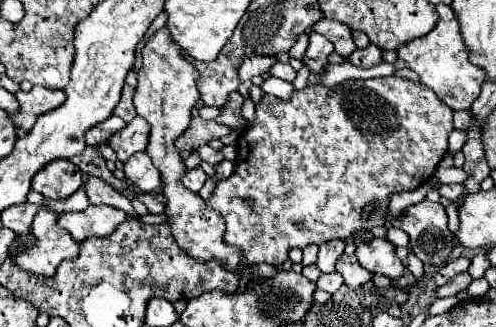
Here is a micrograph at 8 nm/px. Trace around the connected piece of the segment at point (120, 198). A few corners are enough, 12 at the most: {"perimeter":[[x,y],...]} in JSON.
{"perimeter":[[88,177],[92,205],[110,205],[138,217],[132,203],[98,177]]}

